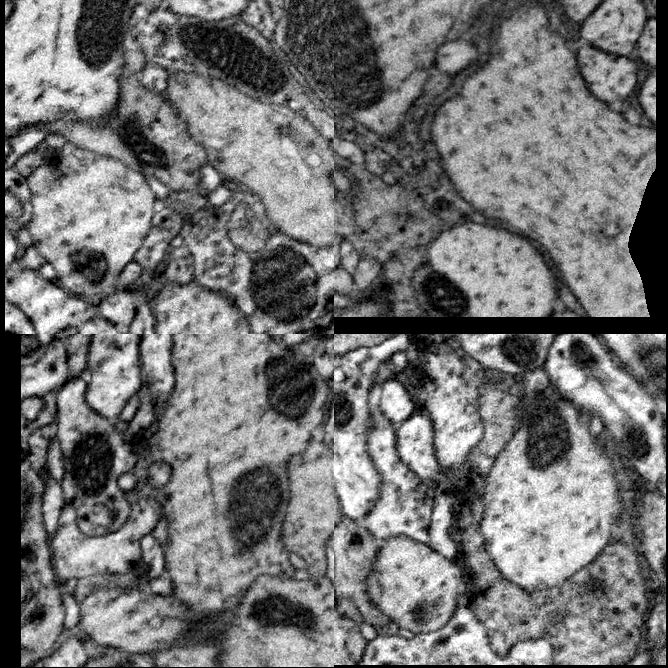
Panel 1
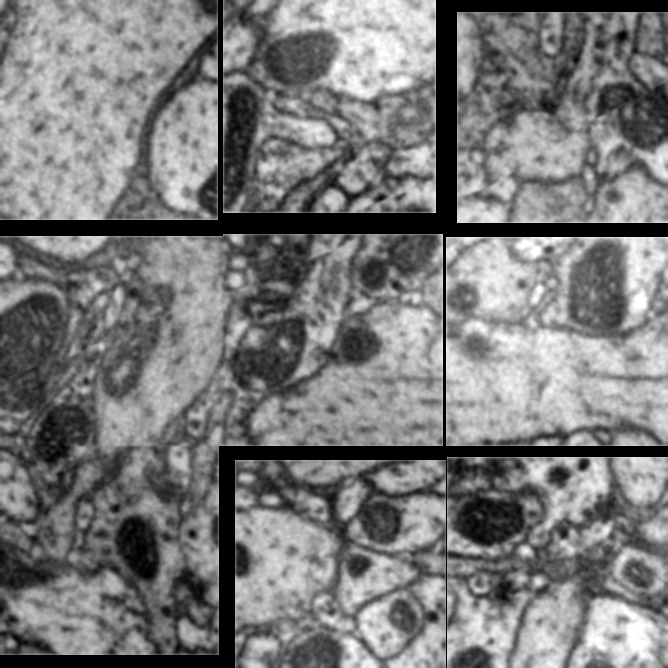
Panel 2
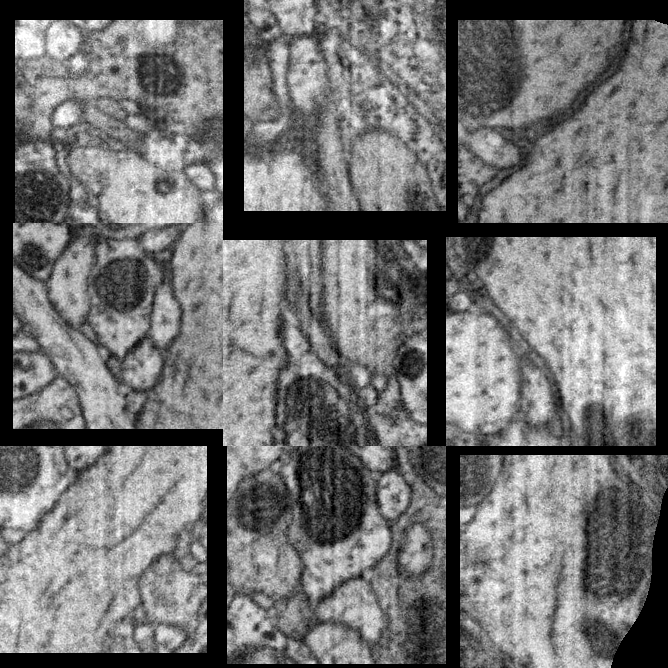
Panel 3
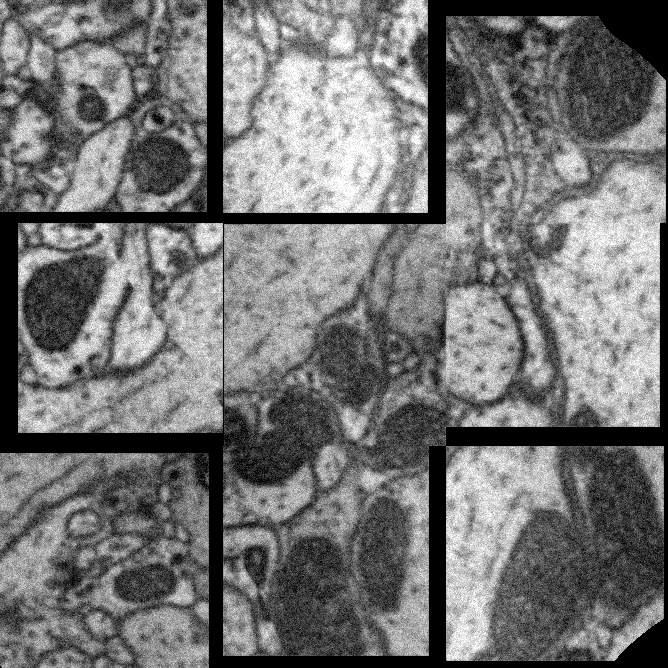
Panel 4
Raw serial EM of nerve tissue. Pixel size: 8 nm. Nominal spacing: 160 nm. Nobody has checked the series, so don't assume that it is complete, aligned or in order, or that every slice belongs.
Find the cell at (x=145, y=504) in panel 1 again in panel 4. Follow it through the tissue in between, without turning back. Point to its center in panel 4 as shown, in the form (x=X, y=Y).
(x=60, y=305)

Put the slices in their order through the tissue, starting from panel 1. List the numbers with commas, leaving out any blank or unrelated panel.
1, 2, 3, 4

